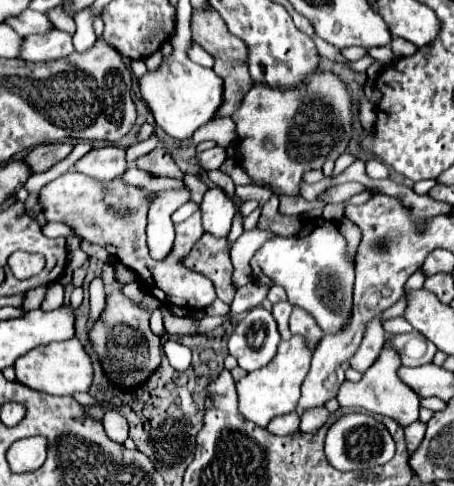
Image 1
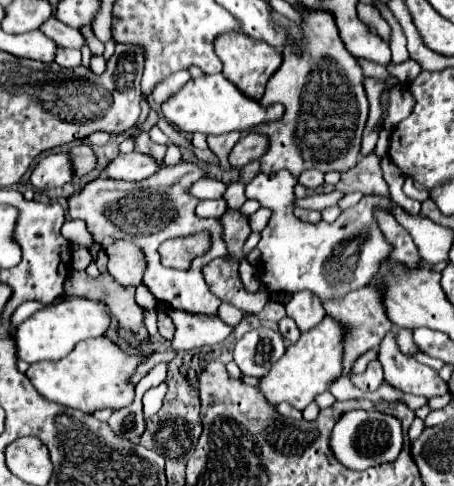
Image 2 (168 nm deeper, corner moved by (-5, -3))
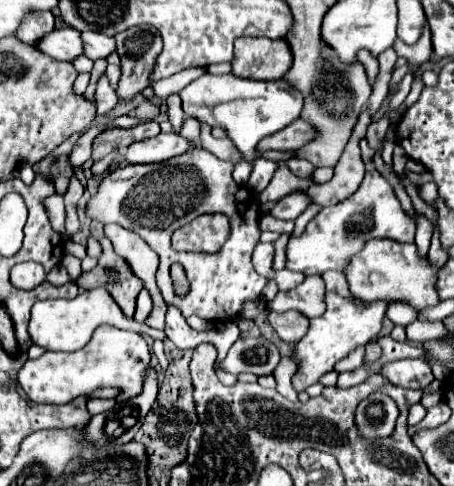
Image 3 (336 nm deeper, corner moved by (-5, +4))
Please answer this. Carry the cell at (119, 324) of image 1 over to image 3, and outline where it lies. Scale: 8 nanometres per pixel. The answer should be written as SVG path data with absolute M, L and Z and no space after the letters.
M107 237L99 239L101 247L103 247L103 255L97 263L97 267L89 273L83 273L77 281L79 287L105 287L111 297L117 301L117 305L121 307L121 311L127 317L133 317L135 313L135 299L139 295L139 291L143 289L139 277L135 277L135 273L131 273L131 267L127 265L127 261L123 261L123 257L119 257L113 251L113 245Z

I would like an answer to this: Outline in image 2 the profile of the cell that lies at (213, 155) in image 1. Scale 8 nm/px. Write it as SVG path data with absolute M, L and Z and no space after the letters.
M245 134L229 152L229 164L233 168L241 168L243 164L251 160L259 160L259 156L267 150L267 140L265 136L259 134Z

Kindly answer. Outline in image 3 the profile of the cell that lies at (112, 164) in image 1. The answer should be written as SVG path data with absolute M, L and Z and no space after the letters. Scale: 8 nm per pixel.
M175 131L173 133L159 133L153 139L133 143L125 151L125 159L129 163L157 163L157 161L167 161L175 155L183 155L191 147L193 147L191 141Z

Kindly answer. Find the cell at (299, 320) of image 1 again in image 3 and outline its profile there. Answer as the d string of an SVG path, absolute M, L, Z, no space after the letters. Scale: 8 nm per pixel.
M311 275L295 289L279 291L273 301L267 301L267 307L277 313L295 309L309 319L319 317L325 311L325 283L319 275Z

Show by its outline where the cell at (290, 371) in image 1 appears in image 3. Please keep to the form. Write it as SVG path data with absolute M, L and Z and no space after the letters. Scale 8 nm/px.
M327 293L327 311L321 317L311 319L311 327L307 335L295 345L293 355L301 361L299 369L293 377L293 387L297 393L305 391L309 385L317 383L319 377L327 371L333 371L335 363L347 357L351 351L355 351L361 345L367 345L371 339L377 337L385 311L387 311L387 301L375 301L375 303L365 303L355 297L339 297L337 293Z

